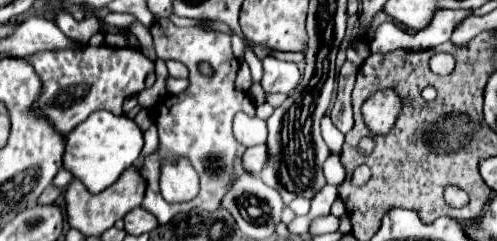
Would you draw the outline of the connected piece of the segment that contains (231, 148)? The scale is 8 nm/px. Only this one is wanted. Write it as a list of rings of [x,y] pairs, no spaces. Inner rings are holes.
[[[155,16],[153,24],[149,26],[149,32],[153,36],[153,48],[157,52],[157,58],[163,62],[179,60],[189,68],[189,88],[183,92],[183,96],[165,96],[159,100],[155,108],[157,128],[159,128],[159,150],[145,158],[141,174],[147,180],[147,192],[143,198],[143,208],[157,216],[159,224],[167,224],[177,212],[185,212],[191,208],[201,208],[215,212],[221,208],[221,200],[225,196],[225,188],[231,188],[235,180],[245,172],[241,166],[243,152],[247,150],[243,144],[239,144],[233,136],[233,116],[235,112],[245,112],[249,116],[255,116],[255,106],[251,98],[243,92],[235,90],[235,76],[239,70],[239,60],[231,52],[231,36],[223,32],[203,32],[197,28],[179,28],[167,18]],[[199,62],[209,62],[215,70],[215,76],[203,78],[197,70]],[[189,158],[193,168],[199,174],[199,194],[191,202],[185,204],[165,204],[161,192],[159,192],[159,172],[163,160],[179,160]]]

